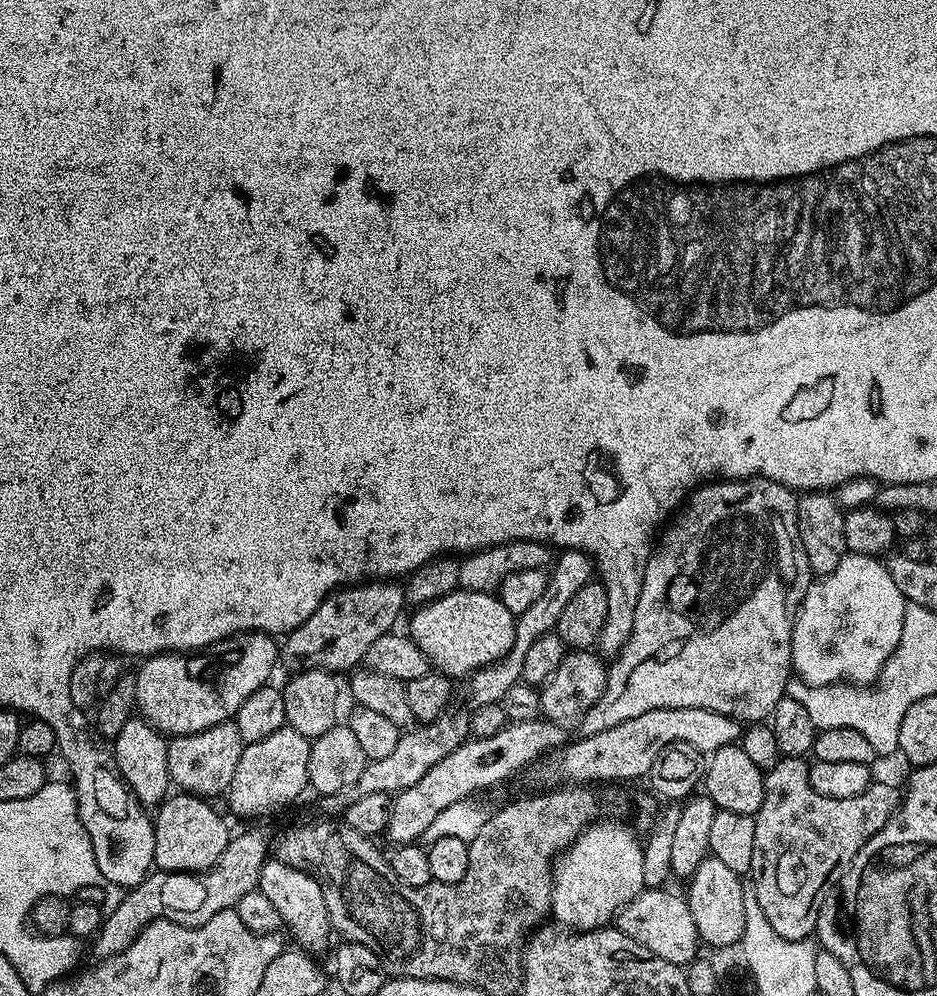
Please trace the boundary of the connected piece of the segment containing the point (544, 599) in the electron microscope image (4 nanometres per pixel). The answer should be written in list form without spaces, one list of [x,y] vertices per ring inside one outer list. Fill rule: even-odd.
[[[565,549],[561,551],[554,560],[551,572],[549,573],[545,593],[542,597],[530,606],[529,610],[523,612],[516,618],[514,644],[509,652],[501,658],[499,664],[491,664],[485,668],[478,669],[471,676],[467,677],[466,684],[468,689],[465,690],[464,696],[468,700],[479,701],[480,692],[484,692],[482,697],[485,704],[499,704],[503,701],[506,690],[510,686],[521,683],[522,666],[525,665],[526,654],[529,653],[532,646],[538,638],[553,633],[558,622],[558,617],[562,614],[563,607],[570,602],[570,599],[582,588],[582,586],[591,581],[594,572],[594,565],[591,557],[585,555],[576,549]]]

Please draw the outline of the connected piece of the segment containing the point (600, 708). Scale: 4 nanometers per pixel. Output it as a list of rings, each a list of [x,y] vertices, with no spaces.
[[[751,476],[749,480],[718,480],[702,484],[683,501],[682,507],[671,517],[670,523],[655,541],[652,557],[648,559],[646,574],[642,578],[642,594],[638,594],[638,610],[634,610],[632,633],[607,665],[605,692],[578,720],[581,737],[602,734],[602,730],[610,730],[610,726],[622,726],[622,722],[630,722],[630,718],[638,718],[638,714],[659,708],[705,708],[741,722],[764,722],[771,717],[778,702],[785,699],[790,688],[788,676],[793,675],[792,627],[796,621],[796,611],[808,592],[808,585],[814,580],[814,573],[807,564],[806,550],[799,541],[797,499],[793,489],[767,480],[765,476]]]

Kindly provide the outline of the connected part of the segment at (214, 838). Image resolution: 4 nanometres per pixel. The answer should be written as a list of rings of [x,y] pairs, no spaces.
[[[188,793],[169,795],[159,805],[154,816],[155,858],[153,865],[159,870],[169,872],[205,871],[216,864],[231,840],[231,831],[223,818],[203,797]]]

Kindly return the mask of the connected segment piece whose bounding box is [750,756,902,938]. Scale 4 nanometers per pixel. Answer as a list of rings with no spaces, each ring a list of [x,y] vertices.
[[[786,756],[781,758],[775,766],[767,769],[763,773],[765,793],[762,797],[761,808],[754,815],[754,852],[752,867],[750,869],[750,877],[752,876],[750,884],[751,887],[756,889],[758,906],[762,906],[762,910],[766,914],[770,926],[774,926],[774,930],[778,930],[778,934],[789,938],[808,938],[815,933],[818,914],[820,913],[820,908],[824,905],[824,901],[833,895],[834,889],[846,874],[846,870],[854,862],[858,850],[862,850],[862,846],[866,846],[866,842],[870,842],[870,838],[874,838],[874,834],[878,834],[878,830],[882,830],[882,826],[886,826],[886,822],[895,814],[902,799],[901,789],[896,789],[892,784],[878,784],[878,782],[872,782],[868,788],[862,790],[860,794],[855,794],[854,797],[834,798],[823,796],[816,792],[814,786],[811,785],[811,780],[808,777],[809,767],[810,764],[807,759],[799,756]]]

